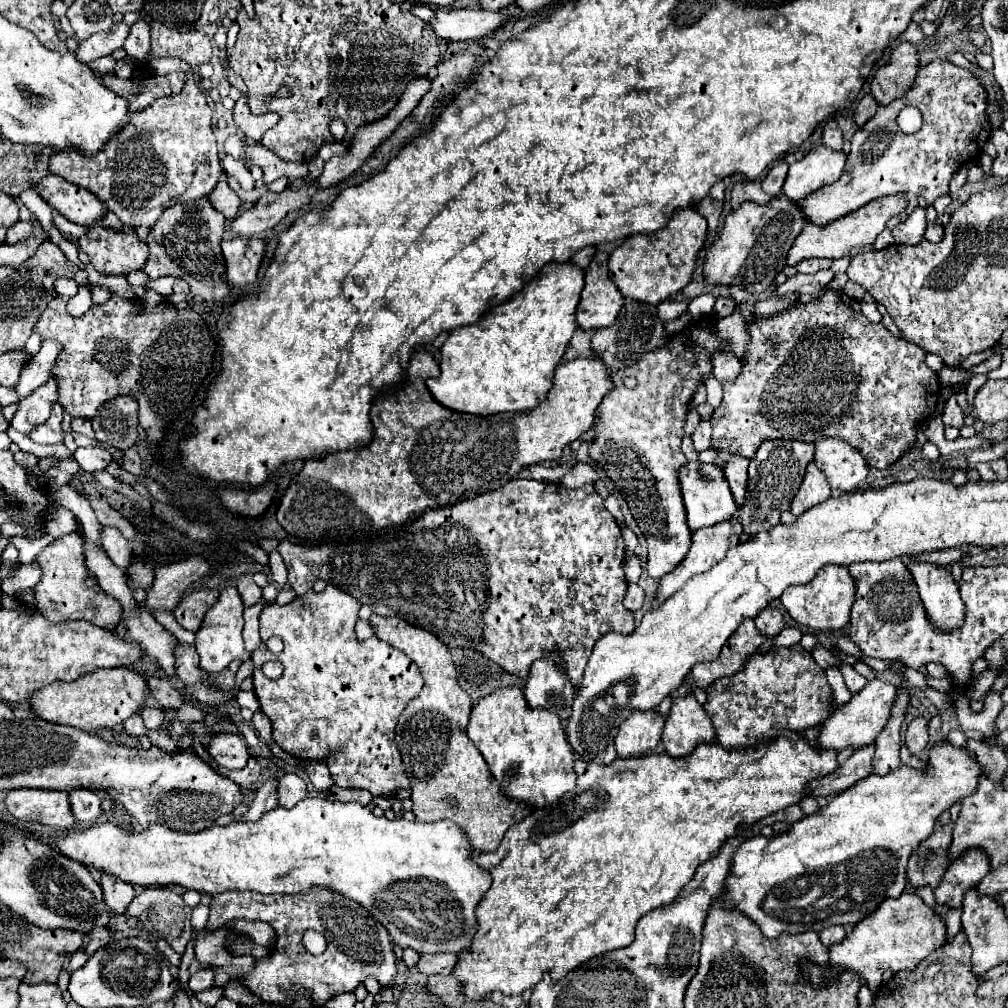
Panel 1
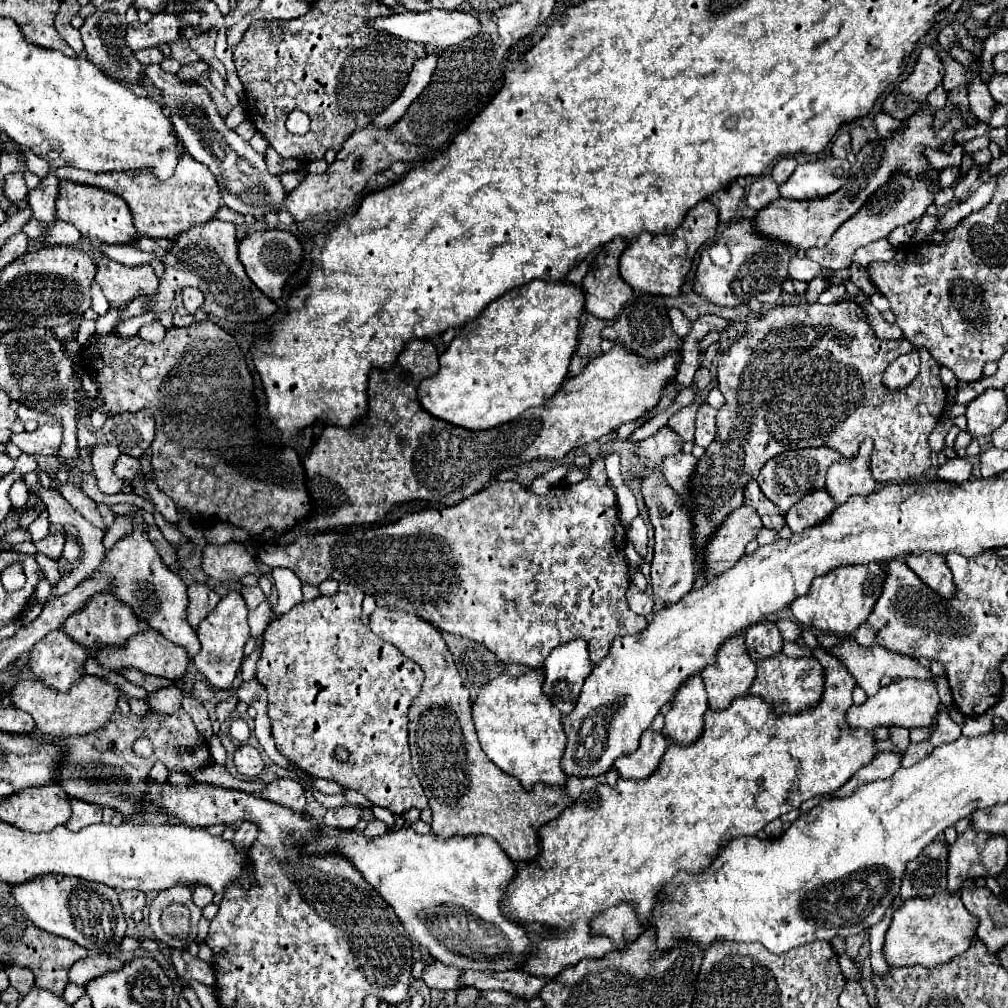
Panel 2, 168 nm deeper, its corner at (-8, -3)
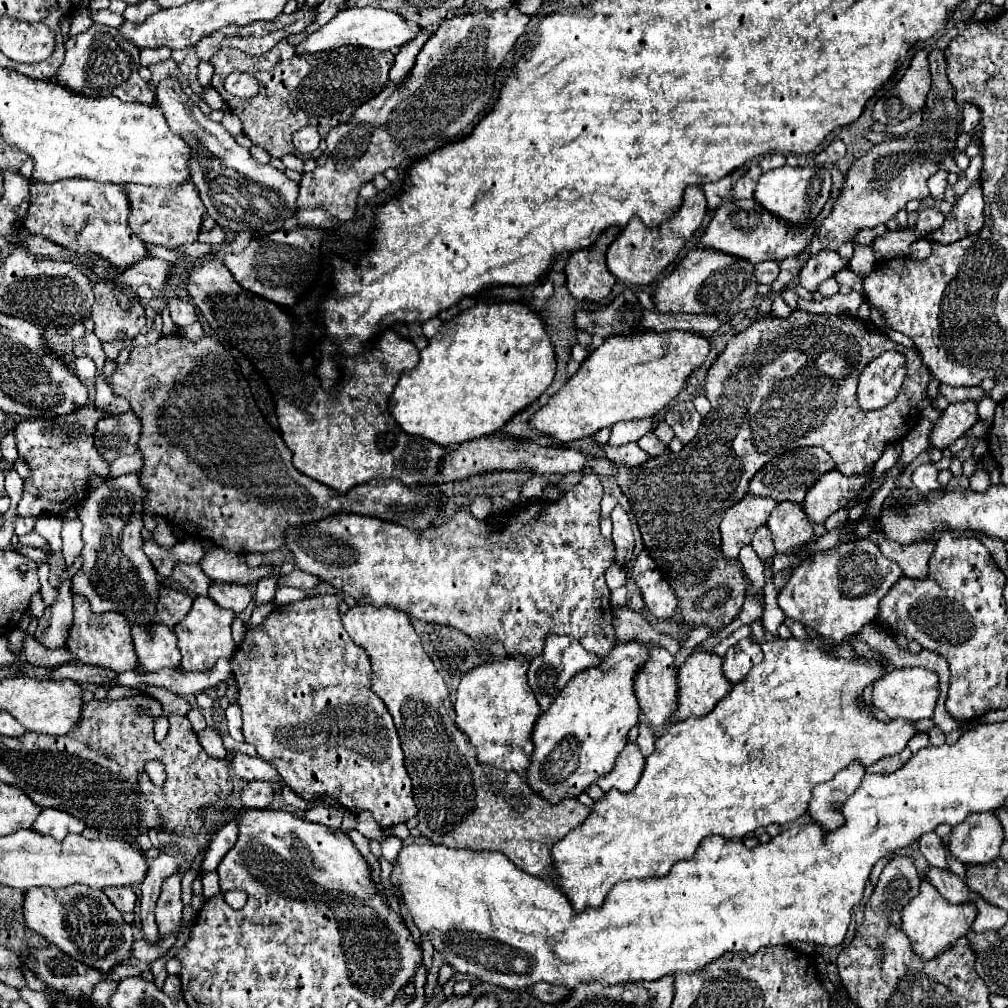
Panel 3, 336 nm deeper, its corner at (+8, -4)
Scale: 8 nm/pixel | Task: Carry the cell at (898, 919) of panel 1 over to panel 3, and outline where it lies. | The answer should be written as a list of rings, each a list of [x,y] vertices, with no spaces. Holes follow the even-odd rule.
[[[922,880],[920,894],[902,908],[900,930],[910,938],[912,952],[916,956],[920,956],[924,960],[932,960],[938,954],[946,952],[960,936],[964,936],[968,932],[968,928],[972,926],[974,918],[976,918],[976,908],[972,908],[972,904],[954,906],[928,880]]]

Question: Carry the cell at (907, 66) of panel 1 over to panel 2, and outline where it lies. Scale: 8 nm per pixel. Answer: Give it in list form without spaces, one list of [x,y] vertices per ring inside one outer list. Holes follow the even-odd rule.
[[[924,47],[920,51],[914,73],[894,93],[890,93],[884,99],[882,103],[884,111],[894,119],[906,121],[922,107],[928,93],[940,85],[942,77],[944,77],[944,65],[940,55],[932,47]]]

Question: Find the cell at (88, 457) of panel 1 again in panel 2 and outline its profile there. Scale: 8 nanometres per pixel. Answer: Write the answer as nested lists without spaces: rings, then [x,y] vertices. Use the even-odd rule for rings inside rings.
[[[120,455],[114,467],[114,473],[122,479],[134,479],[140,473],[140,459],[130,455]]]

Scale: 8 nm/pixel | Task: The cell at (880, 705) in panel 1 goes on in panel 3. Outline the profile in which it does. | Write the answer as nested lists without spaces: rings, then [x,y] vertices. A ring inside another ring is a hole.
[[[900,668],[900,670],[890,670],[888,676],[880,678],[874,684],[872,692],[872,704],[882,710],[890,720],[902,718],[902,720],[922,720],[922,718],[932,718],[934,706],[938,700],[938,676],[930,670],[924,668]]]

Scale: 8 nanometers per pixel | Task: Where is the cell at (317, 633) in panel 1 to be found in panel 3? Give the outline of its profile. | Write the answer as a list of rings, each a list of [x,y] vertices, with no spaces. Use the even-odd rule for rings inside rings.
[[[324,594],[324,596],[310,596],[286,606],[278,606],[274,608],[274,612],[264,620],[264,624],[256,630],[246,632],[246,638],[242,642],[242,646],[236,648],[230,664],[232,664],[232,674],[234,680],[240,688],[240,708],[242,708],[242,718],[244,718],[244,738],[246,742],[256,746],[256,752],[260,758],[264,758],[268,764],[272,764],[278,774],[290,784],[290,788],[300,794],[304,800],[314,802],[318,796],[332,796],[336,798],[344,808],[348,808],[350,812],[358,814],[360,810],[370,810],[372,816],[376,818],[376,822],[382,828],[400,824],[400,822],[408,822],[410,818],[416,816],[416,806],[412,800],[412,782],[408,772],[404,770],[404,754],[400,748],[400,740],[392,722],[390,712],[386,710],[384,702],[372,692],[372,664],[370,664],[370,656],[366,656],[364,648],[360,648],[358,644],[352,642],[352,638],[348,636],[348,632],[342,626],[340,620],[340,612],[338,606],[344,600],[342,594]]]

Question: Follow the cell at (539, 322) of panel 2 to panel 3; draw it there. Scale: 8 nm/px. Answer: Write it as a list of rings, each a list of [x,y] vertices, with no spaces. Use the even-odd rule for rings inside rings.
[[[494,300],[490,304],[486,302],[478,302],[476,306],[460,312],[458,316],[454,316],[452,320],[444,322],[438,332],[432,336],[430,344],[420,352],[422,354],[422,360],[420,364],[414,368],[414,370],[408,370],[400,376],[398,380],[398,386],[394,388],[392,396],[390,396],[390,412],[394,416],[394,420],[400,424],[400,428],[408,434],[418,434],[418,436],[424,436],[428,440],[434,440],[436,444],[442,444],[442,446],[454,446],[454,444],[462,444],[462,442],[468,442],[468,440],[476,440],[480,436],[488,436],[496,430],[500,430],[514,414],[518,414],[520,410],[524,410],[528,404],[532,404],[552,382],[554,374],[556,374],[556,346],[552,344],[550,340],[550,334],[548,334],[548,328],[546,324],[542,322],[542,318],[538,316],[538,312],[534,312],[532,308],[528,308],[526,304],[522,302],[502,302],[502,300]]]

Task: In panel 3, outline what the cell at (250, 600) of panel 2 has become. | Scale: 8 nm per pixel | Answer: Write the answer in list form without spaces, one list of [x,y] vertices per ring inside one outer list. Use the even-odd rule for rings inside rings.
[[[212,582],[212,588],[208,590],[208,596],[220,604],[222,608],[230,608],[236,614],[240,614],[250,602],[252,594],[246,586],[240,584],[224,584],[224,582]]]

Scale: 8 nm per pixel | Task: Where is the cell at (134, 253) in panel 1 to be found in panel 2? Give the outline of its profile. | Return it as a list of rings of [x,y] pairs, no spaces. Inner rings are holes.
[[[108,257],[98,261],[98,275],[96,283],[102,287],[110,309],[122,309],[136,297],[156,295],[158,291],[158,277],[154,275],[152,267],[124,267]]]

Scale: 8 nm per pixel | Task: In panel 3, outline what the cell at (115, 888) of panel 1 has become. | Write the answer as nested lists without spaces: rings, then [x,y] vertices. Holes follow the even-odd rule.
[[[130,886],[128,888],[108,888],[104,892],[120,912],[132,912],[134,910],[136,894],[134,894],[134,890]]]

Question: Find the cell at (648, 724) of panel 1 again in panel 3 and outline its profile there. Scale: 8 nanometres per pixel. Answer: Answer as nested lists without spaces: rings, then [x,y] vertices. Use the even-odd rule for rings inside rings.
[[[628,742],[624,752],[620,752],[620,756],[616,758],[616,764],[614,764],[612,772],[600,776],[596,780],[596,784],[604,792],[608,792],[612,788],[616,788],[620,792],[628,792],[640,780],[644,764],[646,764],[646,758],[642,756],[640,746],[636,742]]]

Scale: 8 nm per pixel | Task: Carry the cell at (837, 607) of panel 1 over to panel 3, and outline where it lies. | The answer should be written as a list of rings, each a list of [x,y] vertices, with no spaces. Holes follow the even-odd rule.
[[[864,538],[856,544],[816,552],[804,560],[778,594],[778,606],[788,618],[816,630],[820,636],[842,642],[874,620],[878,602],[900,576],[900,568],[878,550],[878,544]]]

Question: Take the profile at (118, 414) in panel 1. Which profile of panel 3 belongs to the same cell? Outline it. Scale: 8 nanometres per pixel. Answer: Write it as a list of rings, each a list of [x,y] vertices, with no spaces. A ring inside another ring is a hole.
[[[126,412],[98,420],[94,432],[94,446],[104,460],[112,462],[124,454],[134,454],[138,450],[138,438],[140,418],[134,412]]]

